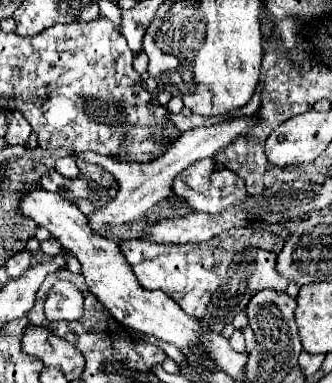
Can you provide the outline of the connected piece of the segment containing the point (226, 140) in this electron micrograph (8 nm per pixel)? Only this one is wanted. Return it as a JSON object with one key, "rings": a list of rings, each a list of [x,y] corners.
{"rings":[[[253,116],[253,118],[235,118],[235,120],[229,120],[229,122],[215,124],[215,126],[203,126],[203,128],[187,130],[187,132],[181,134],[179,140],[175,140],[169,146],[169,150],[165,152],[165,156],[157,158],[153,164],[127,164],[127,162],[111,160],[107,156],[93,154],[93,152],[81,152],[81,154],[73,152],[73,156],[79,156],[79,158],[83,158],[89,164],[99,164],[99,166],[107,168],[115,176],[115,180],[119,184],[117,196],[107,206],[97,208],[97,210],[93,210],[87,216],[89,228],[97,236],[107,236],[107,232],[109,232],[111,226],[115,226],[115,224],[127,224],[127,222],[133,222],[133,220],[141,218],[145,210],[149,210],[151,206],[155,206],[157,202],[161,202],[163,198],[167,198],[171,194],[171,180],[175,178],[175,174],[179,174],[183,168],[191,166],[195,160],[213,158],[219,148],[223,148],[225,144],[231,144],[231,140],[235,140],[235,136],[247,132],[255,124],[257,124],[257,118]]]}

